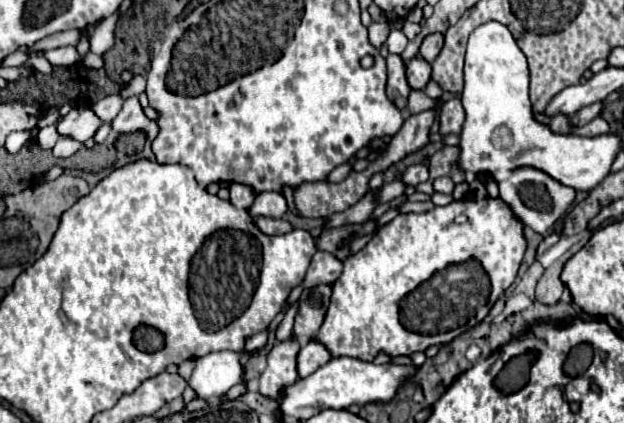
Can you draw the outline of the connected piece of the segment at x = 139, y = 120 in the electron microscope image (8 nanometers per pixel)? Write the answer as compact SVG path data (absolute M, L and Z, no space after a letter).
M136 97L126 99L122 111L120 111L120 113L114 117L114 121L112 121L112 129L118 131L118 133L144 131L146 135L150 135L150 139L154 139L154 137L158 135L158 125L156 125L156 121L150 121L150 119L144 115L144 111L142 111L142 107L140 107L140 103L138 103Z

